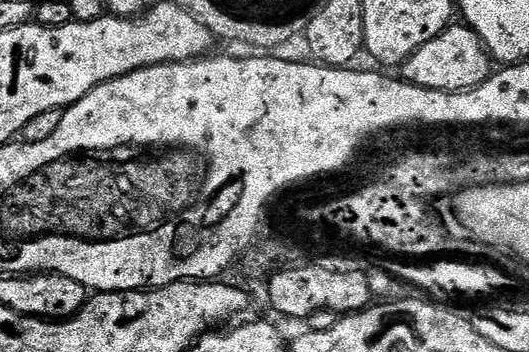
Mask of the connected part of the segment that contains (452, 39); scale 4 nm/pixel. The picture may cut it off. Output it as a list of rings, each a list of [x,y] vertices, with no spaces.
[[[450,25],[423,45],[407,62],[400,64],[399,75],[405,82],[436,91],[466,91],[477,87],[491,74],[491,56],[472,27]]]

